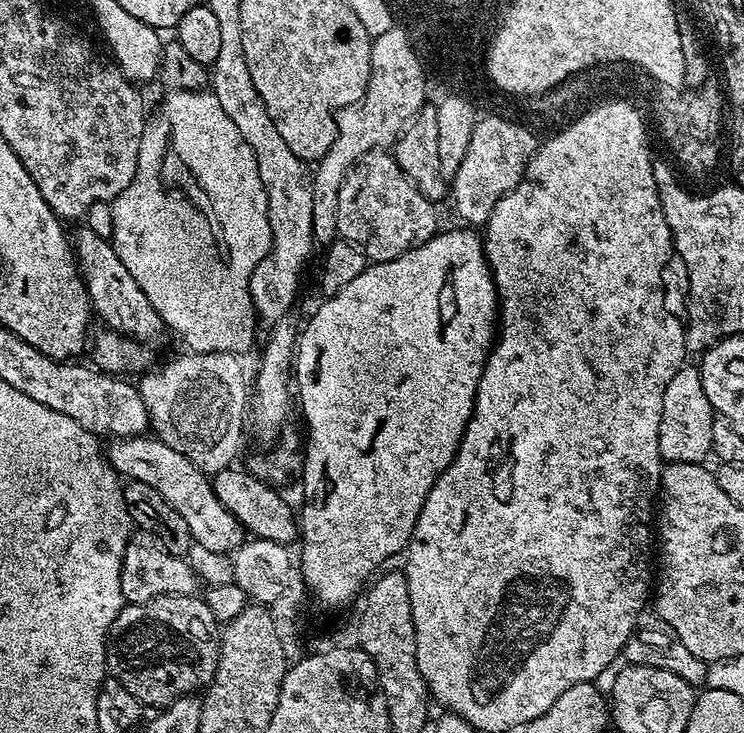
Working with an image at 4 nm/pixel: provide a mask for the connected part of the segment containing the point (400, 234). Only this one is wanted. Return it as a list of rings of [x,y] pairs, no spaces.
[[[377,150],[363,156],[348,173],[336,196],[339,239],[348,240],[363,250],[373,264],[398,258],[438,231],[437,205],[420,193],[418,186],[400,169],[395,155],[387,151]]]

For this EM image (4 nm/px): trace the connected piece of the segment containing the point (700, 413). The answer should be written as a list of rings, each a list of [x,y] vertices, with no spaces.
[[[685,366],[670,378],[666,394],[662,397],[662,422],[658,430],[661,461],[670,464],[699,464],[707,461],[712,452],[710,430],[714,426],[714,413],[710,398],[702,388],[699,367]]]

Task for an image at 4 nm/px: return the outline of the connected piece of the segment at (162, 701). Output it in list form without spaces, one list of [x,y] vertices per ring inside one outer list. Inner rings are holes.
[[[199,595],[159,596],[145,604],[125,603],[123,610],[118,614],[118,618],[114,618],[112,628],[108,632],[108,663],[106,668],[111,679],[117,680],[122,686],[126,686],[126,690],[130,690],[130,694],[134,694],[134,698],[138,698],[141,705],[148,707],[149,704],[152,710],[167,708],[178,698],[199,693],[201,690],[207,689],[208,685],[212,683],[220,657],[220,633],[221,629],[218,627],[218,621],[214,618],[214,614],[210,614],[210,606]]]

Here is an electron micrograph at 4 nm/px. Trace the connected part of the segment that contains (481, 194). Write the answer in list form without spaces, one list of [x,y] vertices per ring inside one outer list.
[[[488,116],[477,119],[474,134],[470,138],[470,146],[466,150],[466,158],[462,158],[462,166],[458,166],[458,174],[450,178],[450,201],[456,207],[456,212],[461,216],[463,223],[468,226],[487,225],[494,206],[506,194],[510,194],[524,178],[524,171],[528,168],[532,156],[536,153],[538,139],[528,128],[515,124],[512,120],[503,120],[500,116]]]

